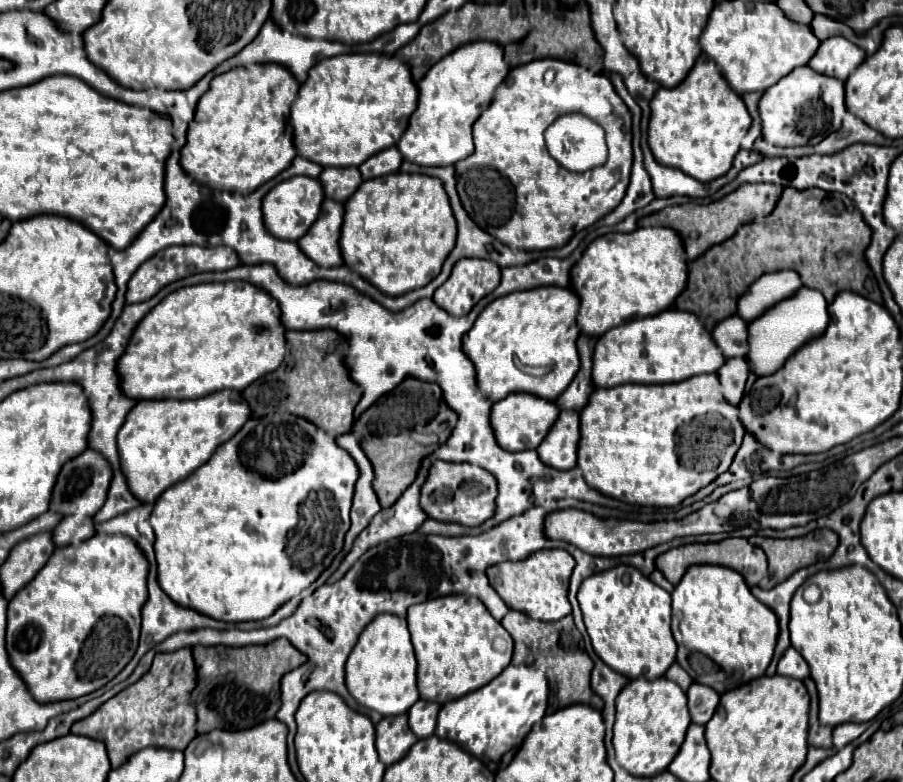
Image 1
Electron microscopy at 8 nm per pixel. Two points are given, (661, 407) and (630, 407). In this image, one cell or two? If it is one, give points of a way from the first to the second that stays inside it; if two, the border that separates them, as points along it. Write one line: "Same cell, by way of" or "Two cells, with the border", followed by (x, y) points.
Same cell, by way of (646, 411)

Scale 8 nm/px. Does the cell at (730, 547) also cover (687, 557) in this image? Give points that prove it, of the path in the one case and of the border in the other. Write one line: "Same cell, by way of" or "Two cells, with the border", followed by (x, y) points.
Same cell, by way of (708, 556)

